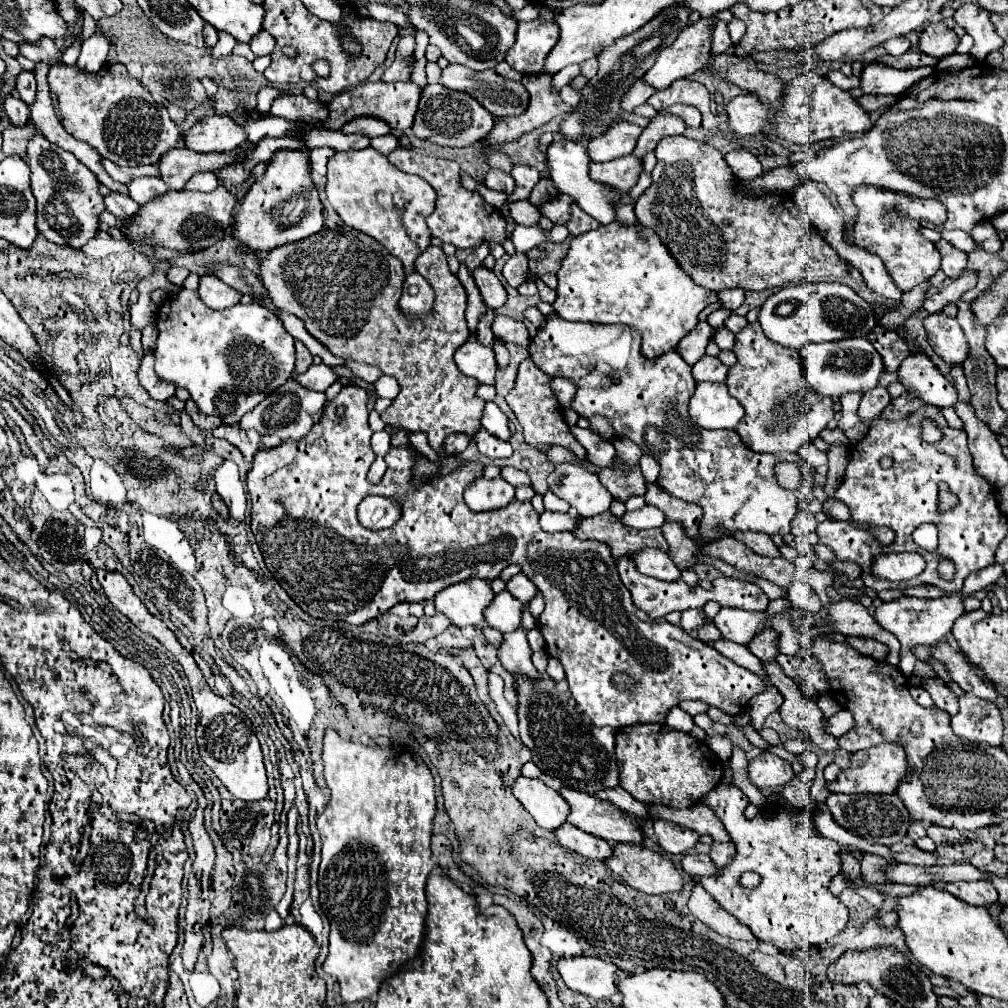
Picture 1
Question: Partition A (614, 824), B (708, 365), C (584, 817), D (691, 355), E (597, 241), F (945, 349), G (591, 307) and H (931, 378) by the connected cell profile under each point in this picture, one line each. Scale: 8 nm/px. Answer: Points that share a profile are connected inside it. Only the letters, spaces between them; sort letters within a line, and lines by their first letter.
A C
B
D
E G
F
H

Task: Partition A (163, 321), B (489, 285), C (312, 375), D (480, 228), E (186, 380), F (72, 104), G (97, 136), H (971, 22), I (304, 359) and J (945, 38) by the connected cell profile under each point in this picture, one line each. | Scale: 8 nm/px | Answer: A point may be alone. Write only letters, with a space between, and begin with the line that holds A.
A E
B
C
D
F G
H
I
J

